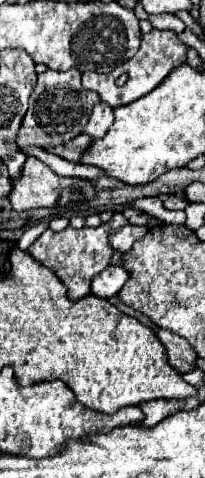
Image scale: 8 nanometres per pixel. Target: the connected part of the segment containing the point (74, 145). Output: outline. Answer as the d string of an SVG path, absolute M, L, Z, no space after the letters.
M80 134L76 136L74 140L68 140L66 144L58 144L58 146L52 146L48 152L64 158L64 160L70 160L70 162L78 162L82 152L90 146L90 136L88 134Z

